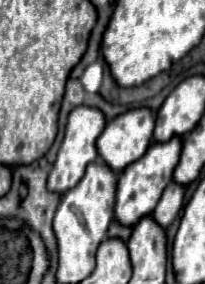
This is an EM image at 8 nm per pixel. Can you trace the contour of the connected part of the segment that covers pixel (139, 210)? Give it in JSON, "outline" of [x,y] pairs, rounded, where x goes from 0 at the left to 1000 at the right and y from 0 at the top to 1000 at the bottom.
{"outline":[[[849,482],[810,504],[741,504],[732,525],[673,567],[624,581],[585,609],[576,680],[566,680],[566,743],[556,743],[556,764],[585,792],[654,799],[693,764],[741,757],[800,658],[839,637],[849,588],[868,581],[868,560],[878,560],[878,525],[888,525],[888,511],[878,511],[868,482]]]}

